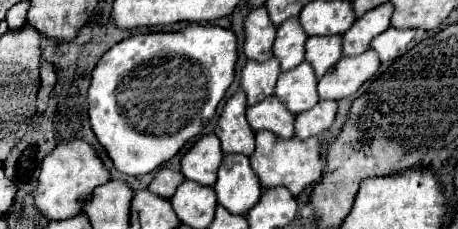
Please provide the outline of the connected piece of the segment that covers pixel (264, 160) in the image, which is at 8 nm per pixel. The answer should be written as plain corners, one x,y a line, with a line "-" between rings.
258,132
256,134
256,150
250,156
250,166
256,172
262,188
276,188
284,186
288,188
294,196
298,196
306,186
316,182
322,176
324,164
320,158
320,140
310,138
310,140
278,140
272,132

